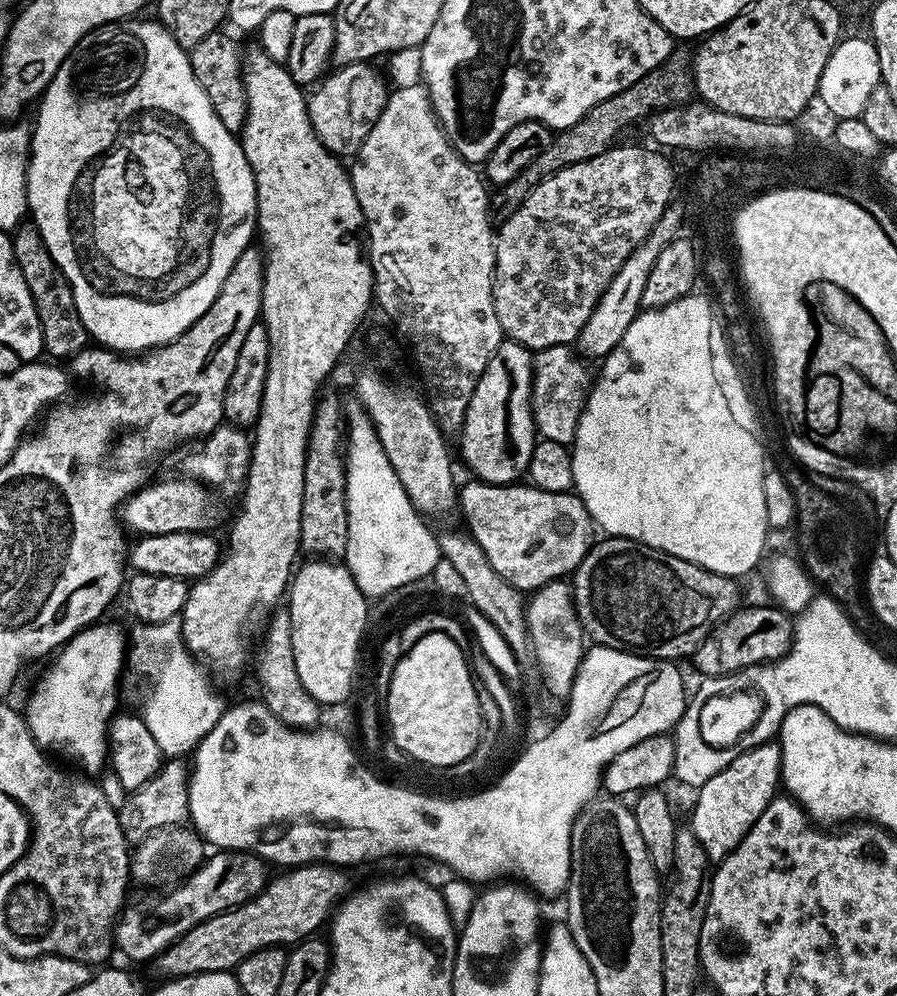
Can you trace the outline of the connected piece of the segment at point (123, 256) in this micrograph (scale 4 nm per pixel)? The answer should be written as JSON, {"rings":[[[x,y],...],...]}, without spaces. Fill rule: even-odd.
{"rings":[[[159,19],[131,21],[130,30],[142,42],[144,47],[144,69],[142,78],[130,86],[121,96],[101,96],[79,100],[73,81],[68,78],[51,80],[38,101],[40,113],[36,116],[36,129],[30,132],[30,159],[28,162],[28,212],[31,223],[36,225],[38,234],[42,234],[42,242],[46,242],[46,250],[50,250],[50,258],[62,270],[68,279],[68,285],[74,298],[74,306],[78,310],[78,318],[82,318],[82,326],[89,337],[97,345],[111,348],[121,354],[143,354],[153,348],[160,348],[172,340],[177,340],[183,332],[218,298],[222,290],[222,282],[226,282],[226,274],[238,262],[238,258],[253,243],[256,227],[256,179],[250,170],[250,162],[246,162],[246,154],[242,150],[239,139],[214,114],[214,106],[210,106],[210,98],[206,98],[206,90],[198,86],[198,78],[194,78],[192,57],[186,49],[172,37]],[[192,136],[212,136],[212,156]]]}

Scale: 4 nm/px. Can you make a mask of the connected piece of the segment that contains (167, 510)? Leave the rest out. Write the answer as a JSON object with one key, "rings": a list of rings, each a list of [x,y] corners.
{"rings":[[[179,479],[164,480],[161,484],[149,483],[135,495],[129,496],[118,512],[123,527],[129,533],[136,532],[140,536],[212,530],[216,524],[216,515],[220,512],[215,498],[212,497],[213,489],[199,480]]]}

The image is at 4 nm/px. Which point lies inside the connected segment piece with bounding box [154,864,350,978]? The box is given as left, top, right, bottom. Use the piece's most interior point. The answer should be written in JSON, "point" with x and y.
{"point":[292,908]}

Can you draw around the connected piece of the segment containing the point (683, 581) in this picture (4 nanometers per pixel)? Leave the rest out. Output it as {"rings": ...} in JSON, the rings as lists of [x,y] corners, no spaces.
{"rings":[[[608,536],[604,541],[593,543],[592,548],[586,554],[586,558],[582,558],[582,562],[577,566],[575,572],[570,577],[572,585],[572,601],[576,607],[576,613],[580,619],[580,624],[584,628],[587,639],[597,644],[605,644],[607,648],[617,648],[623,652],[633,652],[635,656],[651,656],[654,660],[670,660],[680,662],[680,659],[691,658],[698,650],[698,646],[712,631],[714,625],[725,620],[731,612],[736,611],[740,600],[740,588],[735,579],[730,576],[723,576],[717,572],[706,570],[702,566],[698,566],[694,562],[686,562],[677,556],[666,554],[657,548],[651,548],[645,544],[640,544],[636,540],[627,540],[621,536]]]}

